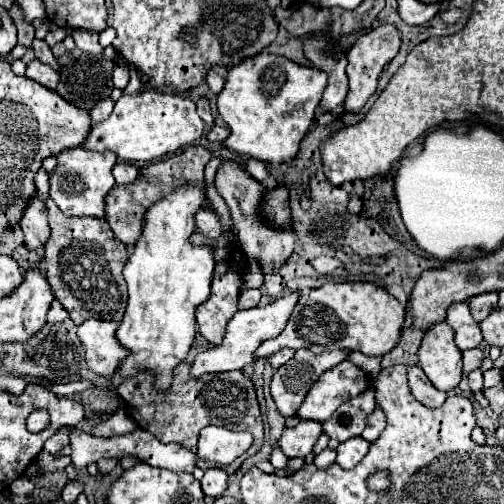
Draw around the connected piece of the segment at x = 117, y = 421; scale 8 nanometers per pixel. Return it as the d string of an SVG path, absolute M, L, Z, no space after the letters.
M118 408L108 420L104 420L98 426L94 426L92 434L94 436L102 436L102 438L110 438L110 436L118 436L118 434L128 434L134 428L136 428L136 422L128 416L126 410Z

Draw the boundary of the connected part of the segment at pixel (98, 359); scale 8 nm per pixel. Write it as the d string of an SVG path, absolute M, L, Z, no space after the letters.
M90 318L88 322L78 326L78 338L86 350L86 364L92 372L104 376L110 384L110 396L118 398L118 390L112 384L112 376L116 372L116 364L128 356L120 344L116 344L116 328L118 322L102 322Z

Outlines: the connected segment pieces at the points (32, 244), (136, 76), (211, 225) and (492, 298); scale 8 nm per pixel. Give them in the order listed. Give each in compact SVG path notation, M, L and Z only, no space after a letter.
M32 196L32 204L28 204L28 212L24 212L24 220L20 220L20 228L26 238L26 248L36 250L42 248L50 240L50 226L46 218L46 204L36 196Z
M130 70L130 82L128 82L128 86L124 88L124 94L128 94L128 96L138 96L138 94L142 92L142 82L140 82L140 78L142 78L140 72Z
M206 200L206 206L202 206L196 212L196 232L208 236L208 238L218 238L222 236L222 224L220 224L220 216L212 210L210 202Z
M488 292L488 294L478 294L478 296L472 296L468 300L470 304L470 314L476 322L484 320L496 306L498 306L498 294L496 292Z

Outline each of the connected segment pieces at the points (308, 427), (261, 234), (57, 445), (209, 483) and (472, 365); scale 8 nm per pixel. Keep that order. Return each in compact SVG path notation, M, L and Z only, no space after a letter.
M300 420L296 426L292 428L286 428L282 438L278 440L278 446L282 448L282 452L288 456L288 458L304 458L312 452L316 440L320 438L322 434L322 424L316 422L316 420Z
M224 160L220 164L214 184L216 184L218 194L226 200L226 204L232 212L236 244L240 244L240 248L244 248L246 256L254 258L262 270L266 270L266 268L280 270L294 250L294 236L290 232L272 232L272 228L264 228L264 224L256 224L256 204L260 204L260 196L264 194L264 186L258 180L254 180L234 160Z
M62 426L62 428L46 442L44 448L46 448L50 454L54 454L54 456L60 454L62 448L66 448L66 446L70 444L70 438L68 438L68 436L70 436L70 430L72 430L70 426Z
M210 468L204 472L204 478L200 480L202 482L202 490L206 496L222 496L224 490L226 490L226 484L228 484L228 474L222 470L222 468Z
M480 348L466 350L466 352L464 352L464 372L466 372L466 374L470 374L472 370L480 368L482 360L484 360L484 354L482 354L482 350L480 350Z

